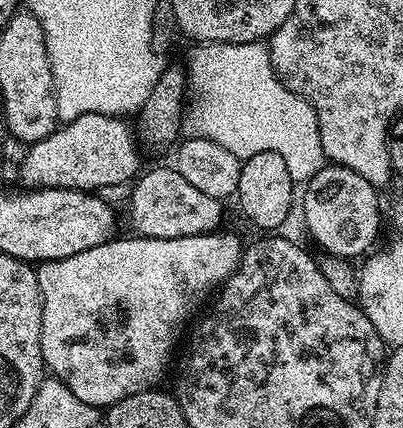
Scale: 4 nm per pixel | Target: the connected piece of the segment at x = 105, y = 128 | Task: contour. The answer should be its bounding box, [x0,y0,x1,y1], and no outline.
[18,113,143,191]

